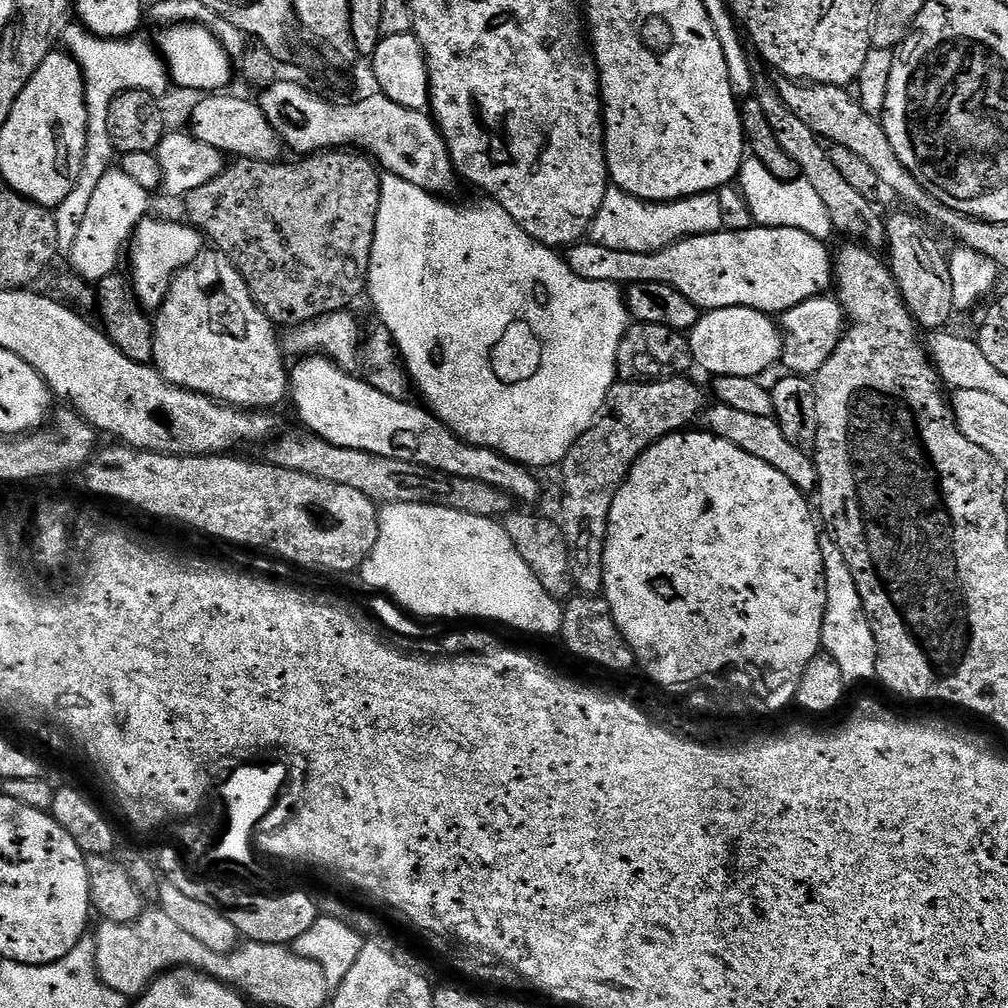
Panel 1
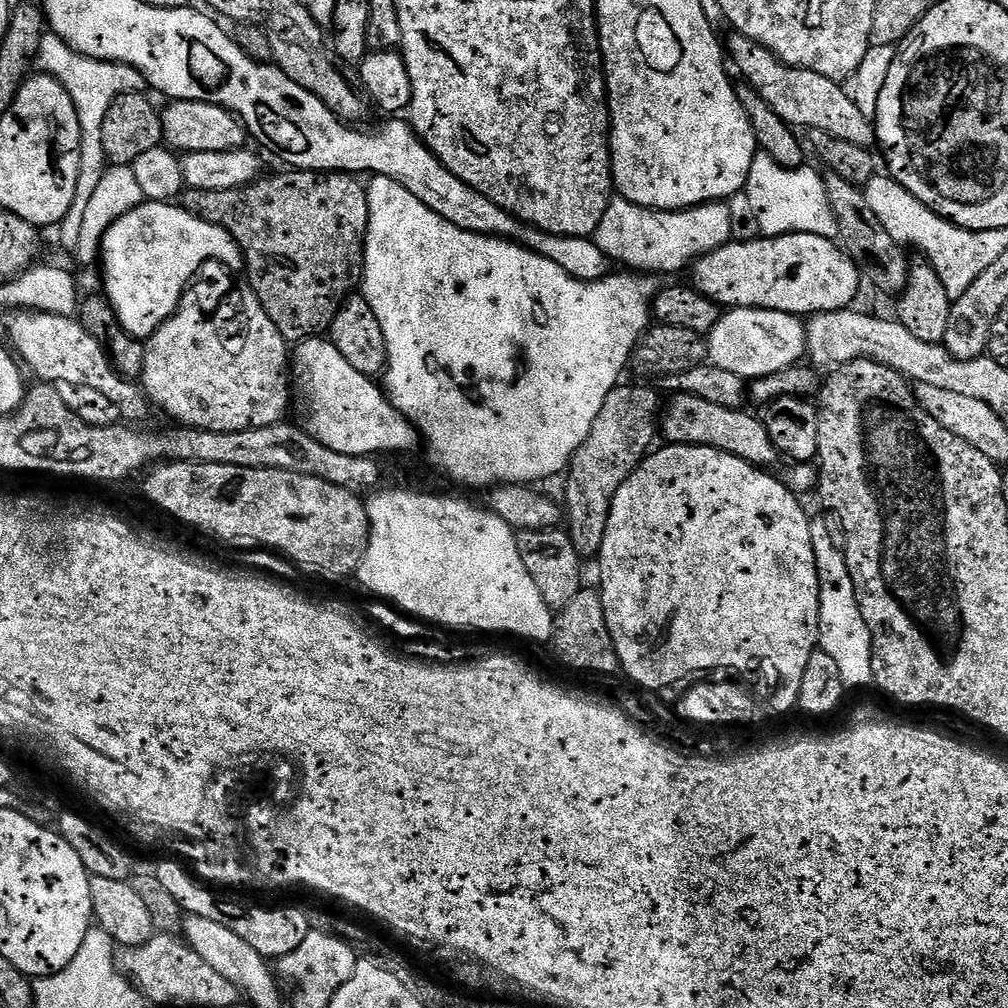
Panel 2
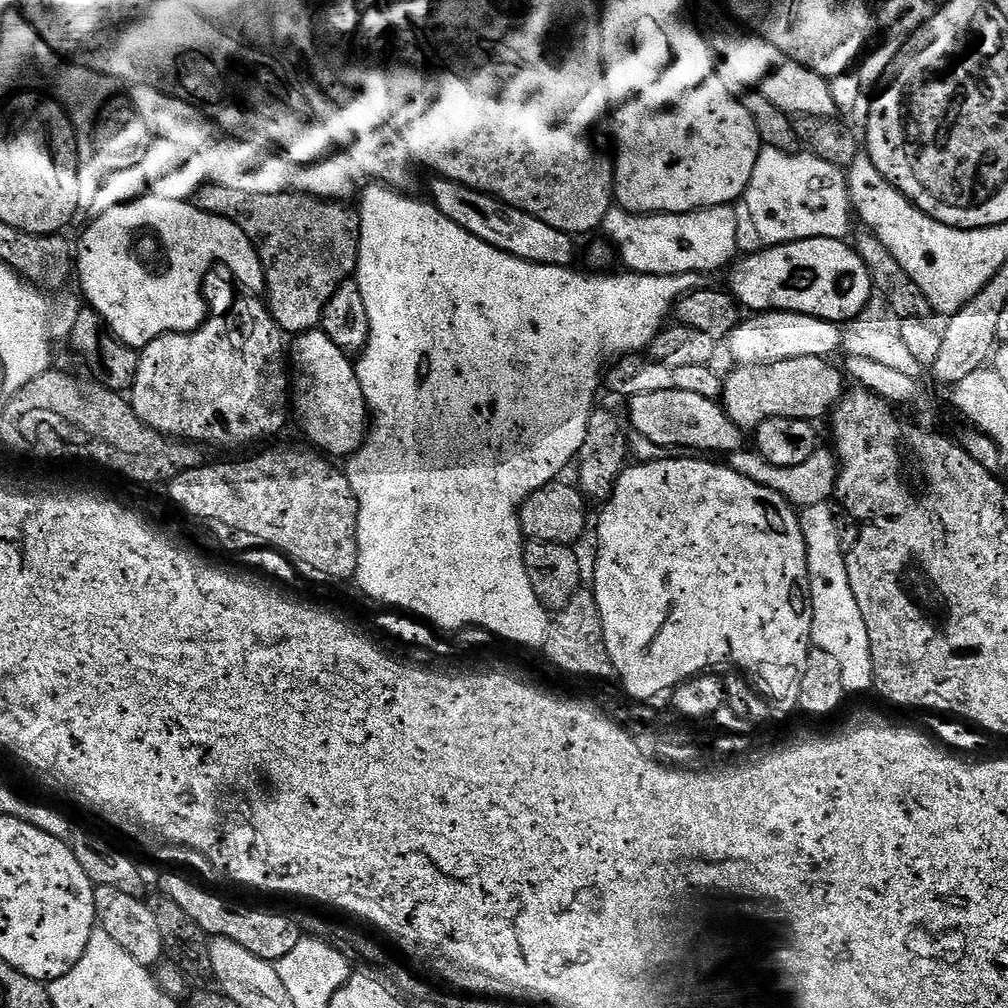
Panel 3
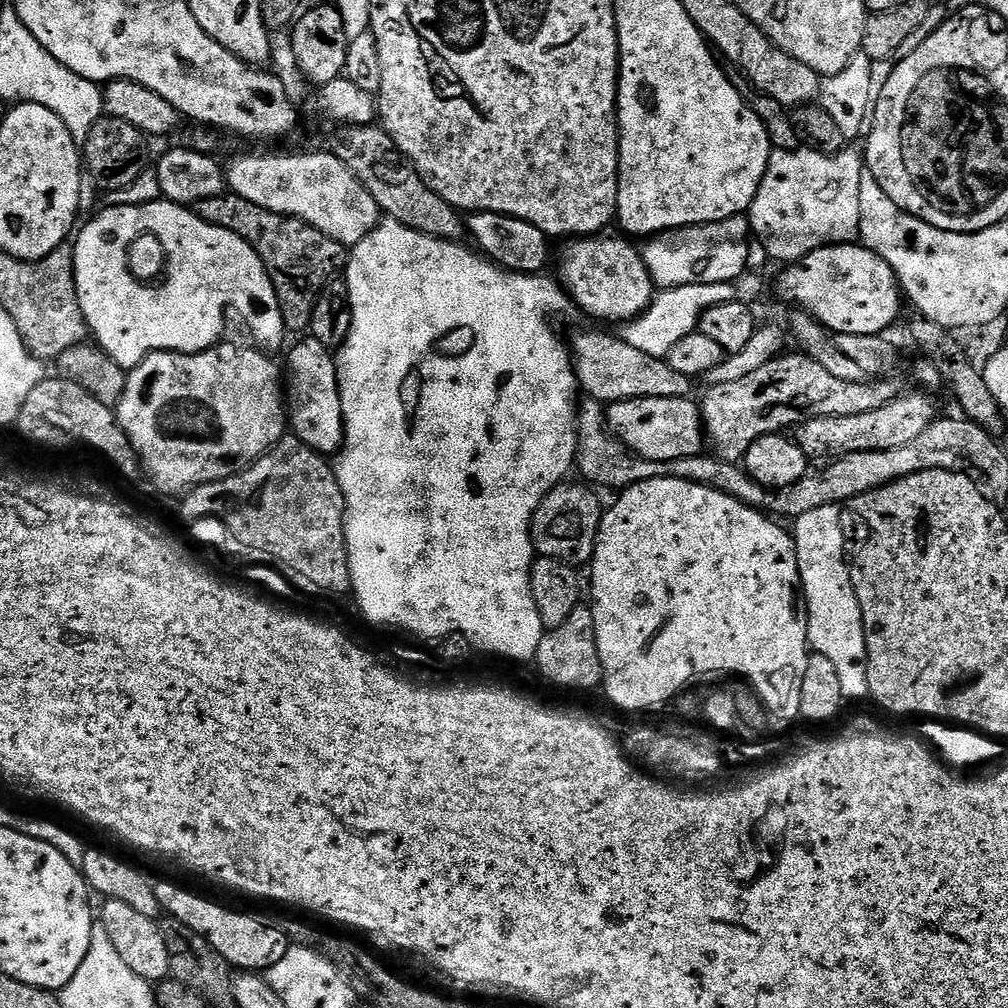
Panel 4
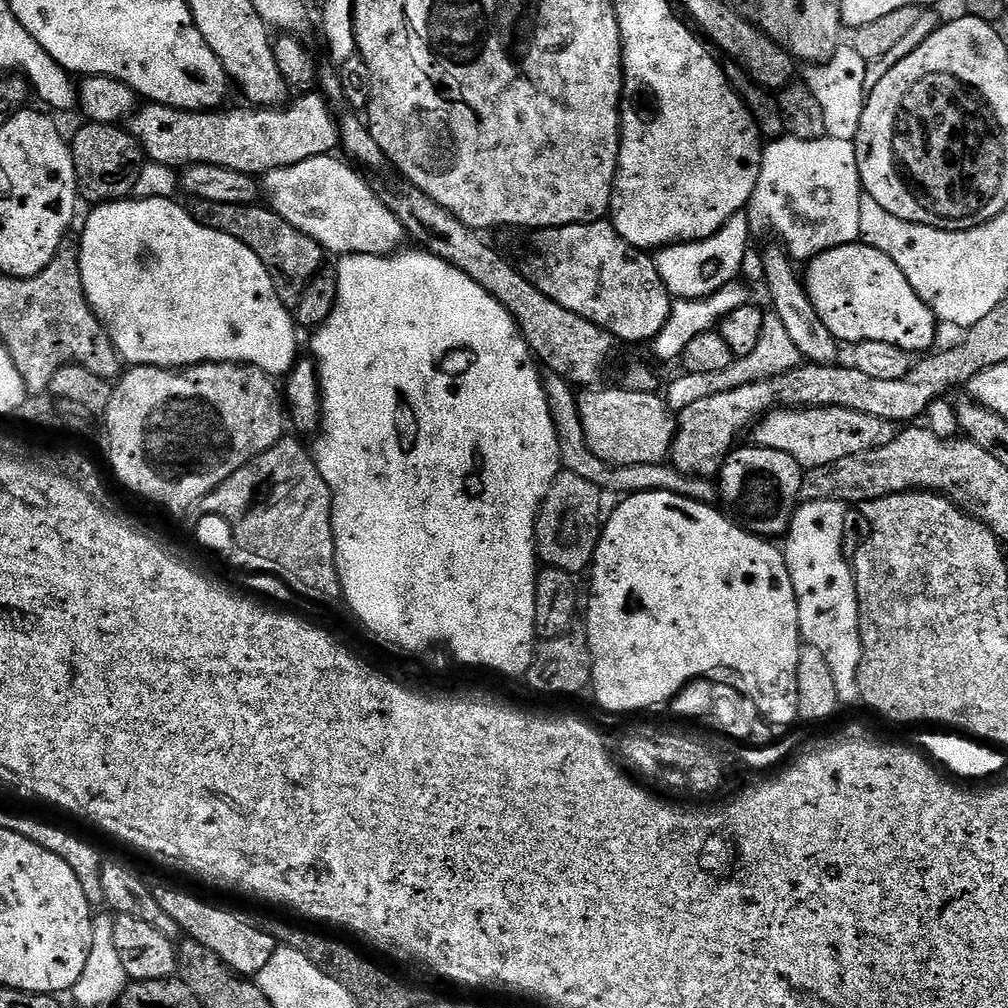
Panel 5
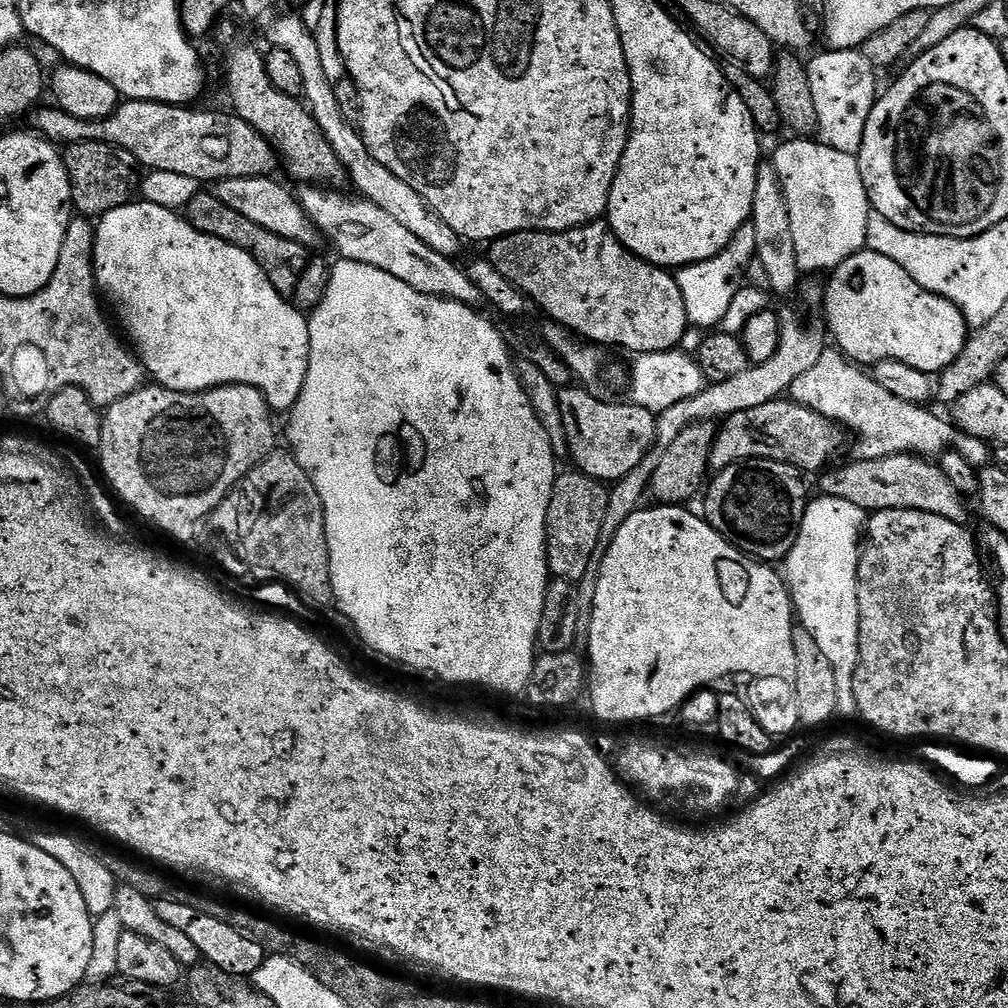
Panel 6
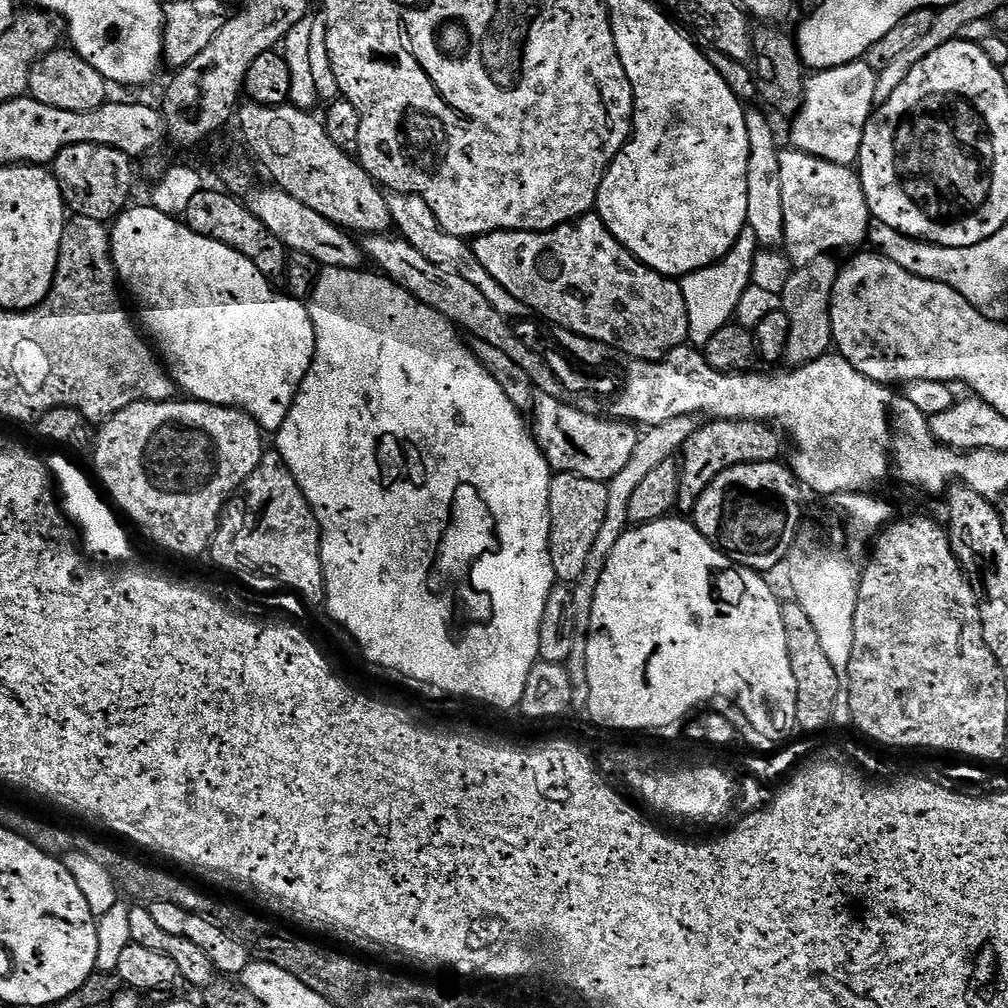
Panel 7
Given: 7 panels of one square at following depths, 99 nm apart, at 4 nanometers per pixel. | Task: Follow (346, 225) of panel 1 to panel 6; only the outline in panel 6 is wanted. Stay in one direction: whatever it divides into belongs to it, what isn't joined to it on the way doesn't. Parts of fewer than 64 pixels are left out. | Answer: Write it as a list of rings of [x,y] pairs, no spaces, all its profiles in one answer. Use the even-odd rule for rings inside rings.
[[[200,190],[194,198],[190,198],[186,206],[186,219],[194,226],[194,230],[218,238],[230,246],[238,246],[246,250],[254,258],[254,262],[262,266],[266,278],[270,278],[270,286],[274,286],[274,290],[278,290],[280,296],[295,297],[298,278],[310,259],[309,249],[303,248],[301,244],[290,238],[282,238],[282,234],[274,234],[274,230],[265,230],[255,222],[250,222],[250,218],[238,214],[238,210],[230,210],[226,202],[218,202],[218,198],[211,191]]]

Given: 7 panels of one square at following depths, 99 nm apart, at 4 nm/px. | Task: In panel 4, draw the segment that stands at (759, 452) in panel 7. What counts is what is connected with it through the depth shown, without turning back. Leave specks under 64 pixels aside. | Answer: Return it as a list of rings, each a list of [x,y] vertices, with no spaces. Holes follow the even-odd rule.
[[[924,390],[915,391],[905,391],[896,400],[886,402],[886,406],[870,410],[870,414],[814,418],[795,429],[795,442],[812,462],[831,462],[839,456],[859,452],[898,450],[898,446],[907,446],[909,442],[914,442],[914,438],[918,438],[918,434],[922,434],[926,426],[930,426],[938,419],[936,404],[928,397],[931,395]]]

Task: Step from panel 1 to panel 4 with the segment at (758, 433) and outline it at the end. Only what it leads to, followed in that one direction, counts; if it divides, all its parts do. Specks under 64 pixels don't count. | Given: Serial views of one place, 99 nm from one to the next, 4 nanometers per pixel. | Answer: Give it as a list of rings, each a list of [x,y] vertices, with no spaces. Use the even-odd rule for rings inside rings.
[[[638,398],[618,400],[606,408],[611,435],[643,460],[669,462],[699,456],[705,451],[706,429],[697,401],[692,398]]]

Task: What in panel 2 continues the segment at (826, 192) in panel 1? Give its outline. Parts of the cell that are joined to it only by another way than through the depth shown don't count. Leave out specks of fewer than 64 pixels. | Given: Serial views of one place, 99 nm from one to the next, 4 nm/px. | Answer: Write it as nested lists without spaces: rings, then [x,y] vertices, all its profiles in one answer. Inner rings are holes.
[[[831,171],[825,173],[824,184],[827,196],[830,198],[831,208],[835,210],[835,218],[839,224],[839,239],[845,249],[855,261],[860,270],[865,273],[871,284],[882,293],[893,296],[903,295],[907,291],[911,261],[903,245],[895,242],[890,234],[882,228],[882,224],[874,216],[874,210],[866,203],[863,189],[855,184],[846,182]]]

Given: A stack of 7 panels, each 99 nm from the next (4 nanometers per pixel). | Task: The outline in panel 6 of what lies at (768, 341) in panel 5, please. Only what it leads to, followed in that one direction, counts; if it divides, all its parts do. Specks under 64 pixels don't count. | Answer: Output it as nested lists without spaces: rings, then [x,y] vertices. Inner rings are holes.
[[[781,311],[780,341],[770,362],[753,364],[742,374],[738,374],[738,378],[730,378],[721,384],[709,383],[698,394],[694,394],[694,398],[686,398],[675,406],[670,406],[670,409],[660,412],[656,419],[655,445],[663,450],[678,438],[686,426],[703,420],[723,422],[739,412],[754,410],[754,406],[762,406],[771,400],[781,399],[791,389],[792,383],[802,378],[802,374],[806,374],[806,370],[810,370],[818,363],[818,358],[822,358],[826,344],[824,344],[825,333],[821,332],[816,328],[807,328],[794,313]]]

